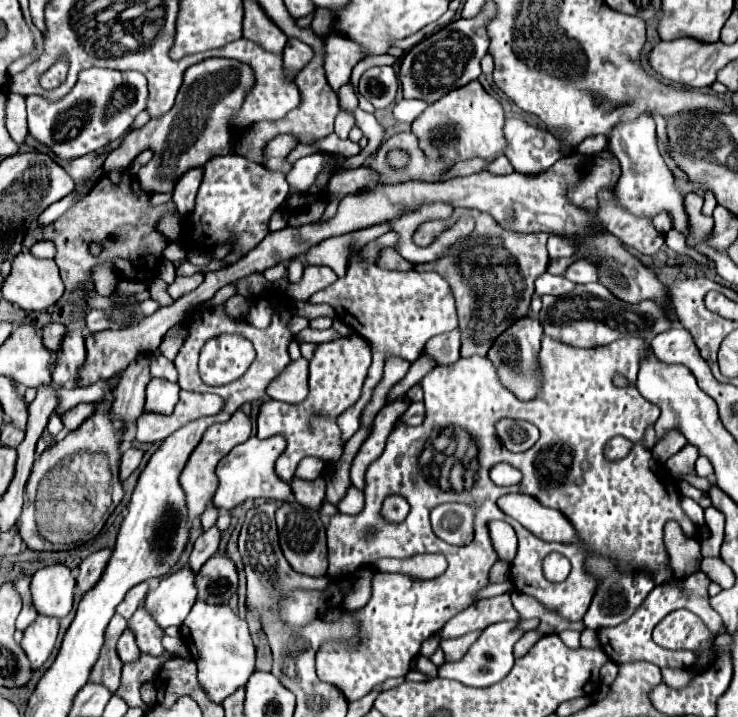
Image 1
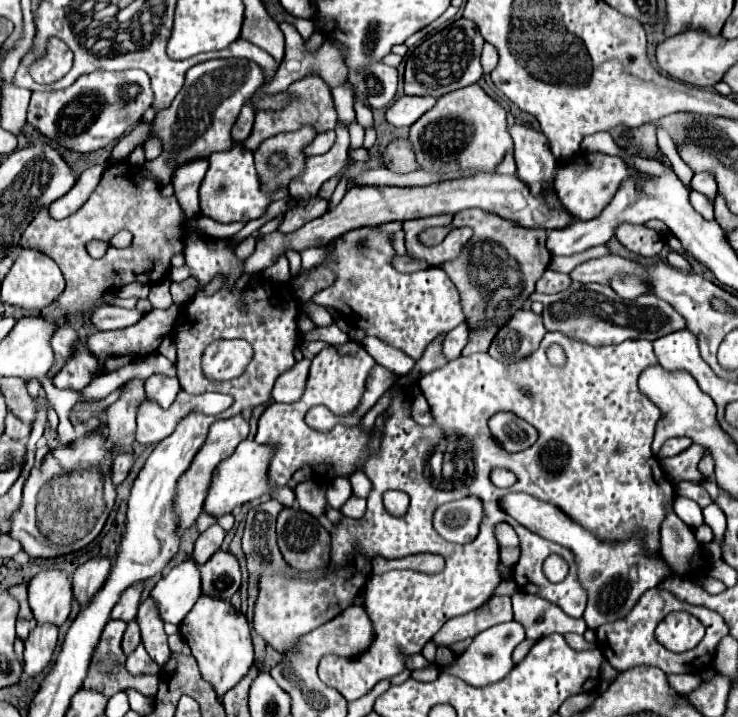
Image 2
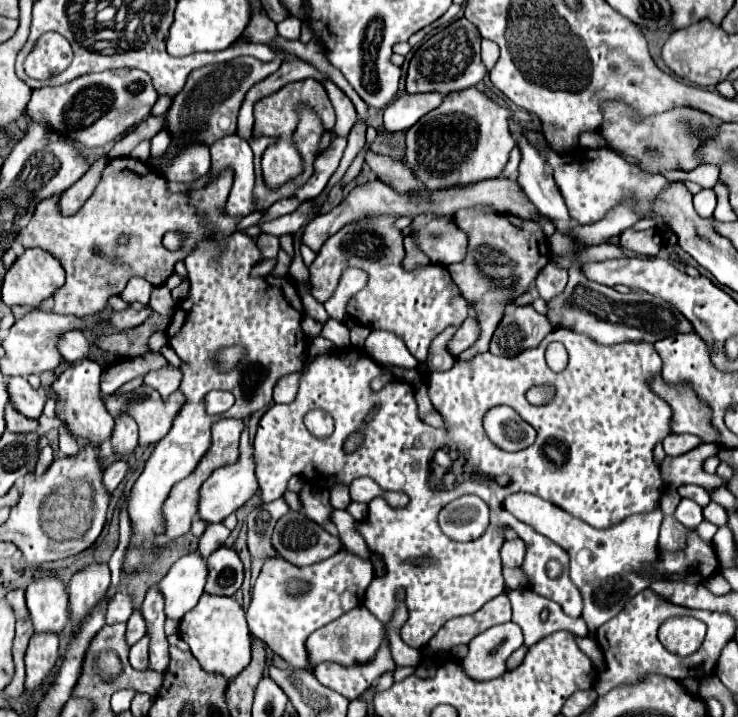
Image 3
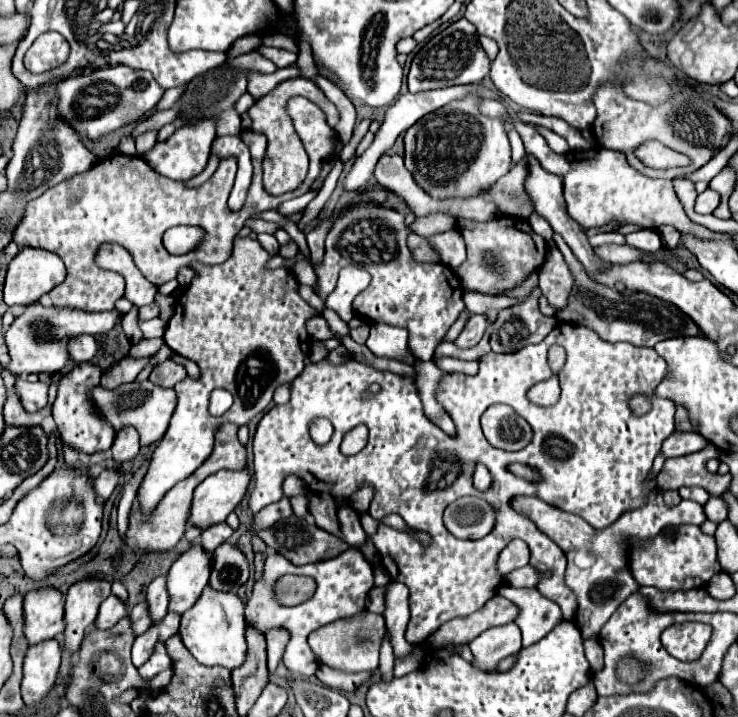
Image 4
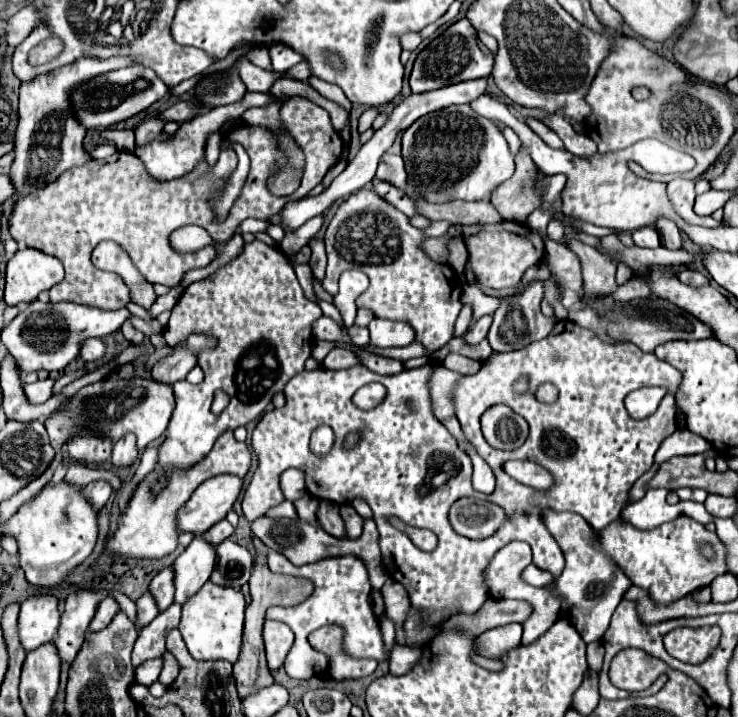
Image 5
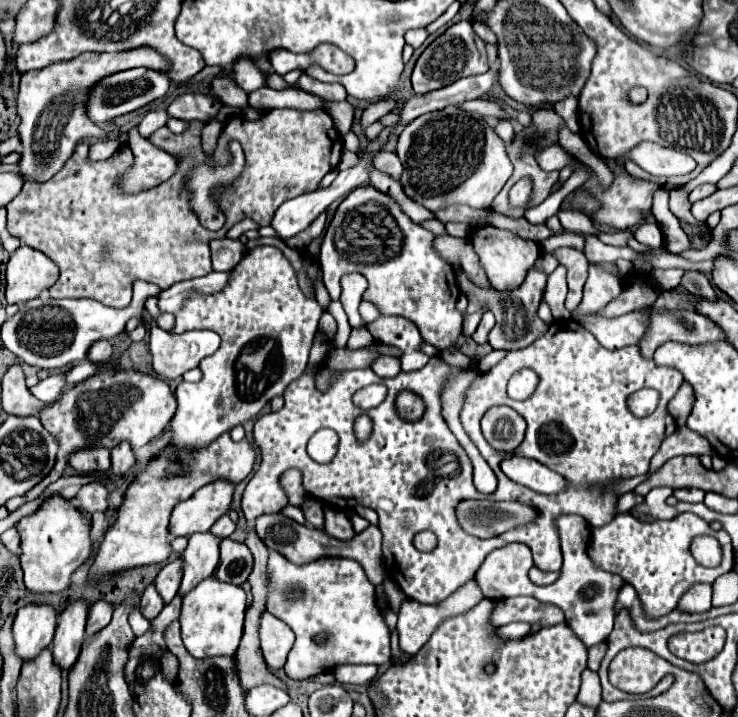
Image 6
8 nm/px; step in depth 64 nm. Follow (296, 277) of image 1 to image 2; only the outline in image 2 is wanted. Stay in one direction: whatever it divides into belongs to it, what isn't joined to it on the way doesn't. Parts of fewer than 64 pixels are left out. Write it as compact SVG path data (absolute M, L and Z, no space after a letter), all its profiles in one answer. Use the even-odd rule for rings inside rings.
M288 250L286 257L289 261L290 272L292 277L296 277L301 272L301 256L299 252Z

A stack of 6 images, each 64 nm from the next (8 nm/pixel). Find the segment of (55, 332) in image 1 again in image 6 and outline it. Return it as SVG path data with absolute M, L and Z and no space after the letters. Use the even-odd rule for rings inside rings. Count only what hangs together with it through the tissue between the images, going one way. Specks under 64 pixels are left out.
M96 340L96 344L92 344L92 348L88 350L88 360L94 364L102 364L108 362L112 356L112 346L108 340Z

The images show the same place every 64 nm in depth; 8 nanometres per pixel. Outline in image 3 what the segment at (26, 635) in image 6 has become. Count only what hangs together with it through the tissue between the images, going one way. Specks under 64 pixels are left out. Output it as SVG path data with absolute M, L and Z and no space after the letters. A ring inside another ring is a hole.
M42 576L26 588L34 632L62 632L68 622L68 588L58 576Z

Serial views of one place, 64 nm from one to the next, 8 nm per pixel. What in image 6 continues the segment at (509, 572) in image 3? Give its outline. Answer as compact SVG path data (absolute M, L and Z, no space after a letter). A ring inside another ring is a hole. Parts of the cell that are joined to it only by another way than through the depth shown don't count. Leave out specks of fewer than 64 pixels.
M532 566L530 568L530 572L528 572L528 578L534 582L534 584L538 584L538 586L546 586L546 584L552 584L556 578L558 578L558 574L560 572L542 572L542 570L538 570L536 566Z

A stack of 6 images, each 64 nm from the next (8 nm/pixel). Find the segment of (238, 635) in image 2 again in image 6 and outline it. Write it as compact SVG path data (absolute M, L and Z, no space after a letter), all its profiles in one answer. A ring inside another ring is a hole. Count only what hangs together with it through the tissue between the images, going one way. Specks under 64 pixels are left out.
M214 576L202 580L192 592L182 600L182 640L186 650L194 658L212 658L212 656L234 656L244 630L244 612L246 612L246 592L240 586L224 584Z

